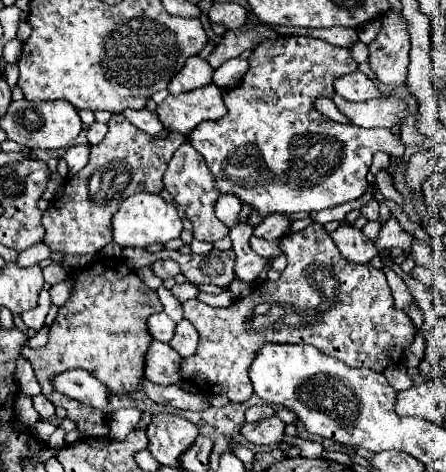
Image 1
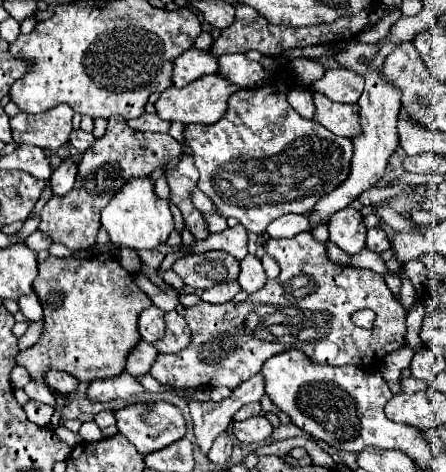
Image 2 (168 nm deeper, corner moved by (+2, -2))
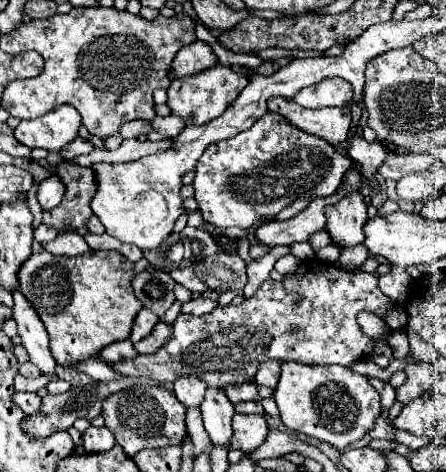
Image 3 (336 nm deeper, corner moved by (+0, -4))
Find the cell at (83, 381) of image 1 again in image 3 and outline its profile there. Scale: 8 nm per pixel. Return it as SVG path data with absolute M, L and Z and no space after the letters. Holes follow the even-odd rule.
M14 291L14 307L12 307L12 319L18 323L18 335L22 337L22 345L26 347L30 361L44 373L44 375L56 375L56 361L48 347L48 333L44 329L44 323L40 321L38 313L32 309L28 299Z

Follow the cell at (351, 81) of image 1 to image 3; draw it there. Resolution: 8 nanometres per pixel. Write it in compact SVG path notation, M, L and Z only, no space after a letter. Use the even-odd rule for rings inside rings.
M324 79L312 87L302 89L294 101L308 109L322 109L322 107L344 107L352 99L352 87L344 79Z

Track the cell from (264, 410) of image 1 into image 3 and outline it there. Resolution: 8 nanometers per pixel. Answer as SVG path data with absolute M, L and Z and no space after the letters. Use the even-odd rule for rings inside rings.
M244 401L244 403L236 403L236 411L238 413L264 413L262 409L262 401Z

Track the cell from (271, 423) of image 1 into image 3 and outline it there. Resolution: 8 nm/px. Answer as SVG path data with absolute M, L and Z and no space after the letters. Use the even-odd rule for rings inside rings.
M240 415L232 417L232 441L230 449L240 449L244 453L254 451L266 441L268 425L264 415Z

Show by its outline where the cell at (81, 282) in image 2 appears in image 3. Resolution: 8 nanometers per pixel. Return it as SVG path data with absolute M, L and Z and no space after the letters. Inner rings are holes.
M48 251L32 253L18 277L18 289L46 325L52 357L62 367L98 357L102 347L128 339L134 317L142 309L132 291L134 263L116 251L88 251L78 257L58 257Z

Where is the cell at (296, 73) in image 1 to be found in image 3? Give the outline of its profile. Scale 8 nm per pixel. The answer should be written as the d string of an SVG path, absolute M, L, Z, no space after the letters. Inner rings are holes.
M266 113L250 129L238 133L236 137L208 145L208 149L202 153L196 165L194 197L200 205L200 211L206 223L218 229L226 229L226 227L252 229L252 225L258 219L276 217L288 203L292 203L298 197L328 197L336 193L348 169L350 169L350 159L334 151L330 143L326 143L316 135L308 135L292 127L276 113Z

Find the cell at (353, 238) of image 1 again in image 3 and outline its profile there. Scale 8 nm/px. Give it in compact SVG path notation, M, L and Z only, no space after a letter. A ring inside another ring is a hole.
M348 193L348 197L342 197L336 205L328 205L326 219L326 229L336 243L344 247L360 245L364 241L362 227L368 221L362 193Z

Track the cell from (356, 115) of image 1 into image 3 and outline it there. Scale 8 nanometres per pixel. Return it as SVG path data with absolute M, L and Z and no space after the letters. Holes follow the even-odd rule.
M274 97L270 101L270 111L282 115L290 125L298 127L304 133L316 135L332 145L346 141L348 129L352 123L352 115L346 107L330 107L330 109L304 109L294 101L286 101Z

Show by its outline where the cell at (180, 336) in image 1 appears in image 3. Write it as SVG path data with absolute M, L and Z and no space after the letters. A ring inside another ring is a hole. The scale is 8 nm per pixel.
M160 321L156 325L156 329L152 329L152 333L148 337L144 337L144 341L136 343L136 351L142 353L142 355L144 353L156 353L166 343L166 339L170 337L170 333L172 333L172 327Z

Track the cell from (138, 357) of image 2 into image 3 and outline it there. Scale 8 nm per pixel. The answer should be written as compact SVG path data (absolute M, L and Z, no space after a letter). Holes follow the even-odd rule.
M126 339L126 341L112 343L112 345L106 345L106 347L100 351L100 359L106 361L106 363L132 359L132 357L136 357L136 355L138 355L138 353L134 351L134 345L132 345L128 339Z

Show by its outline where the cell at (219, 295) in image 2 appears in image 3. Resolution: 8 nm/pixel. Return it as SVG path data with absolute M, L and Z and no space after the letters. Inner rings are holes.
M194 297L192 301L184 303L182 305L182 313L188 313L188 315L206 315L210 313L218 303L212 301L212 299L206 299L206 297Z

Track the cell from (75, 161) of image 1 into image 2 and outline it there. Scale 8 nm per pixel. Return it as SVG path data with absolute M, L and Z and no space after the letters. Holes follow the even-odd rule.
M70 157L60 163L60 167L50 177L50 185L52 185L54 195L64 195L70 191L70 187L74 187L76 169L78 167L76 167L76 163L70 163Z

